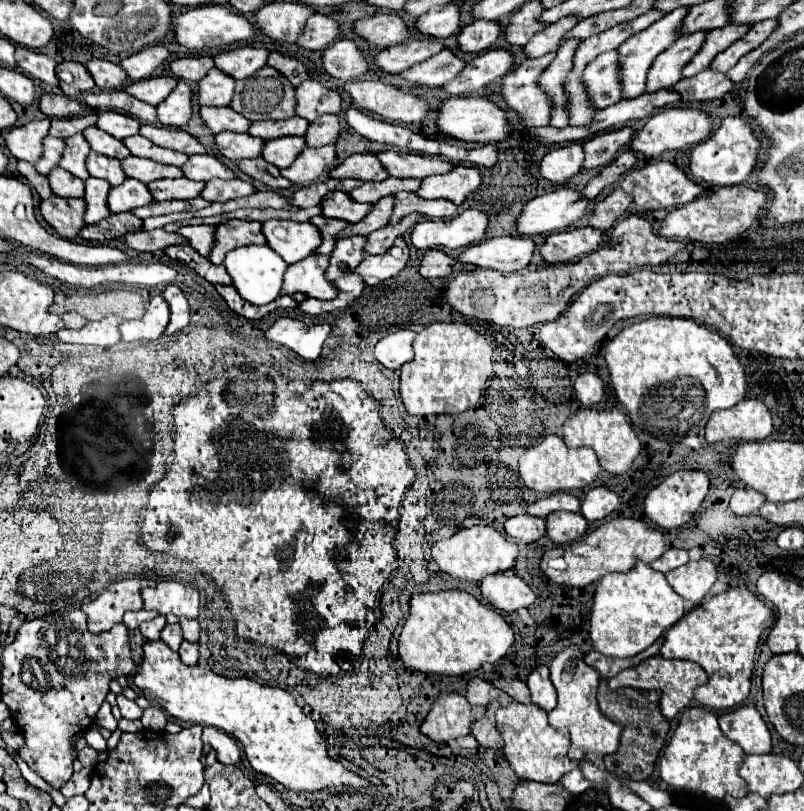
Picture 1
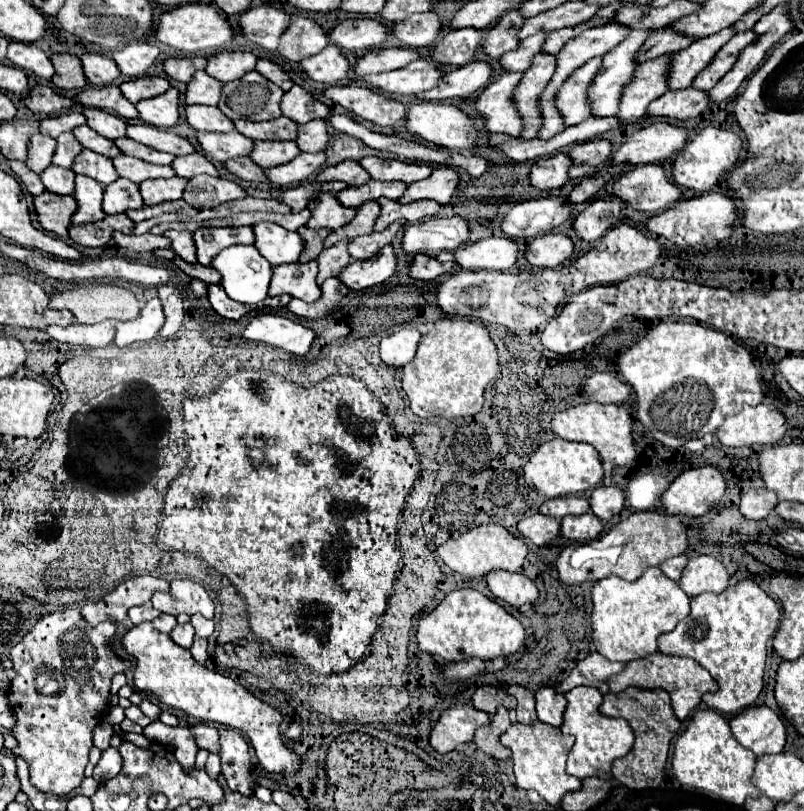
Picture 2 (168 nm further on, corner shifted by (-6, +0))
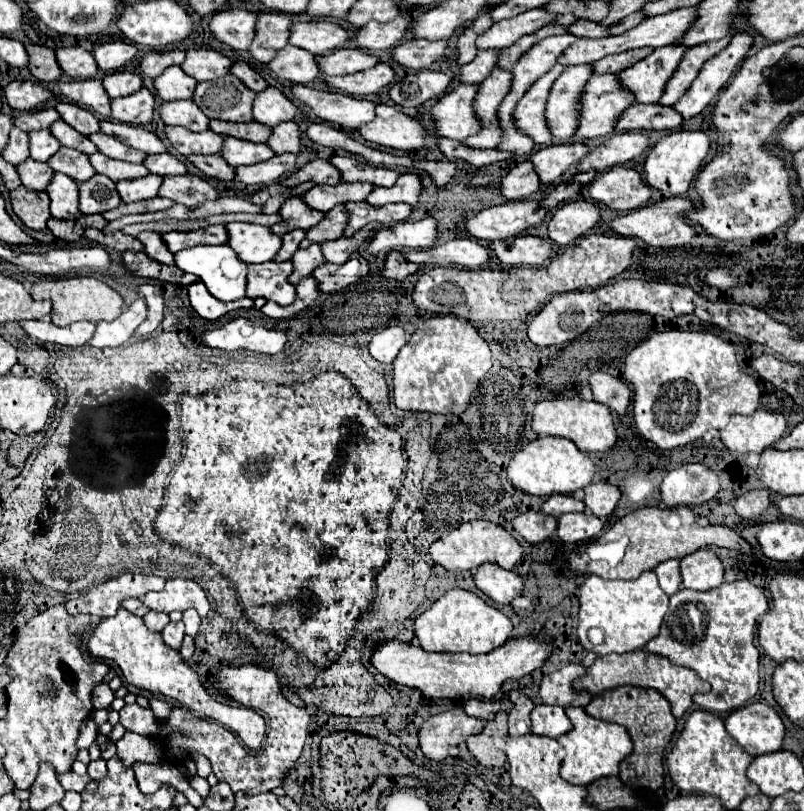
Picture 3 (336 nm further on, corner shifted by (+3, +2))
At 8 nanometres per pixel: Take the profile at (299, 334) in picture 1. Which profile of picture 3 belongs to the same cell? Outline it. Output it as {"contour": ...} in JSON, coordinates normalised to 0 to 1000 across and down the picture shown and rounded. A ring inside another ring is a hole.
{"contour":[[[291,393],[271,406],[254,408],[251,423],[261,430],[274,430],[274,433],[308,430],[318,435],[341,438],[353,430],[356,413],[351,408],[331,406],[308,393]]]}

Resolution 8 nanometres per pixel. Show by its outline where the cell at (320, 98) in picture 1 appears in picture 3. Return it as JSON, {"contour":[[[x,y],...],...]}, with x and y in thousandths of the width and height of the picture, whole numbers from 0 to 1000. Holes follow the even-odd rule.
{"contour":[[[333,107],[316,120],[313,129],[313,147],[343,157],[351,149],[363,149],[368,142],[368,129],[363,129],[361,122],[356,122],[346,110]]]}

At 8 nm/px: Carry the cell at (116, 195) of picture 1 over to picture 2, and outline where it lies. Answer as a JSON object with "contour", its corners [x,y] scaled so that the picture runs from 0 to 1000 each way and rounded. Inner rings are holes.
{"contour":[[[146,221],[143,226],[131,231],[128,260],[133,265],[155,263],[160,258],[178,255],[178,243],[173,240],[173,228],[158,221]]]}

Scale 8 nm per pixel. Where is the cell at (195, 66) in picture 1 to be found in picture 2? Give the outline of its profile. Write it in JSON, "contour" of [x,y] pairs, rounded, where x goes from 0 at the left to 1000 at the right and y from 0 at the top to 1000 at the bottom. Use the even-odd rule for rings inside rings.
{"contour":[[[205,73],[203,83],[213,97],[225,100],[225,102],[235,102],[238,92],[243,92],[243,88],[245,88],[238,73]]]}

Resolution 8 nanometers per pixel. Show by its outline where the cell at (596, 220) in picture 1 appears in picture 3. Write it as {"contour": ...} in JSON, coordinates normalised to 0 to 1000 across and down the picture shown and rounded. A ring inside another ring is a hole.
{"contour":[[[729,245],[711,248],[692,258],[682,275],[682,292],[694,302],[706,302],[729,290],[746,270],[746,258]]]}

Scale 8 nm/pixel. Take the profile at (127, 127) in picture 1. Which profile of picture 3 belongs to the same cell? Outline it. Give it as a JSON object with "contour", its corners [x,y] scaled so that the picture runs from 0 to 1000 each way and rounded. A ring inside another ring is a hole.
{"contour":[[[70,127],[67,134],[72,137],[75,147],[87,152],[97,164],[112,166],[112,164],[122,162],[122,147],[112,137],[97,132],[97,129],[90,129],[90,127]]]}

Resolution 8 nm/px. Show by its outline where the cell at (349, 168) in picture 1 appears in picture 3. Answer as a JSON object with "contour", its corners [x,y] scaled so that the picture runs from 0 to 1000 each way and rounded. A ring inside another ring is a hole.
{"contour":[[[391,196],[386,201],[381,201],[376,208],[366,211],[361,218],[356,218],[351,223],[351,228],[353,231],[366,231],[366,228],[373,228],[378,223],[403,226],[403,228],[420,228],[423,226],[423,213],[405,196]]]}

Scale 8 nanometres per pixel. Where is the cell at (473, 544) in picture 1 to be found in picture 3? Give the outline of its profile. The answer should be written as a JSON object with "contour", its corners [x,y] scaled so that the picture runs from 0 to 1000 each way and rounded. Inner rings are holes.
{"contour":[[[592,640],[592,642],[575,645],[570,652],[560,655],[557,660],[540,667],[535,672],[535,684],[545,697],[550,697],[557,704],[585,704],[600,694],[617,694],[624,702],[637,702],[644,694],[644,689],[649,687],[649,674],[622,647],[614,647],[602,640]]]}

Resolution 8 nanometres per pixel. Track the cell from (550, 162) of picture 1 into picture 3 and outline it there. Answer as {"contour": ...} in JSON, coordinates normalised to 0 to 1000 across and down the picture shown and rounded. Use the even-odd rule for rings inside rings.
{"contour":[[[649,199],[639,203],[622,226],[622,238],[634,248],[657,245],[669,233],[672,233],[672,221],[664,213],[659,199]]]}

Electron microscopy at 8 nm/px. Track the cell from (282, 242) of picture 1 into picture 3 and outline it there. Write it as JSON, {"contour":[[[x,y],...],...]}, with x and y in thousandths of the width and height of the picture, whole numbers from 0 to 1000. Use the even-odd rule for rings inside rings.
{"contour":[[[281,275],[284,302],[296,312],[303,324],[331,324],[346,312],[351,295],[333,280],[311,275]]]}

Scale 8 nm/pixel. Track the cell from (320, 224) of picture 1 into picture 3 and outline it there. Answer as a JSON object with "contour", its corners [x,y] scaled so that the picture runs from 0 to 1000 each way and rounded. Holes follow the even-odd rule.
{"contour":[[[366,282],[366,285],[356,287],[356,290],[351,290],[351,305],[348,305],[348,309],[341,314],[341,322],[343,322],[343,324],[358,322],[358,319],[363,317],[363,312],[371,307],[373,297],[378,295],[378,290],[381,290],[381,287],[378,287],[376,282]]]}

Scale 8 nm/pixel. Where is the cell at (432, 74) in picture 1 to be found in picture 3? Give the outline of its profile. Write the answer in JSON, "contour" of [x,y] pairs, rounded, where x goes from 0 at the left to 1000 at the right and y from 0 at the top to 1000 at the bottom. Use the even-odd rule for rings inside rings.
{"contour":[[[470,78],[463,85],[438,90],[438,92],[425,92],[425,95],[398,95],[400,102],[405,102],[415,112],[425,112],[430,117],[460,117],[470,115],[478,107],[490,102],[490,88],[480,78]]]}

